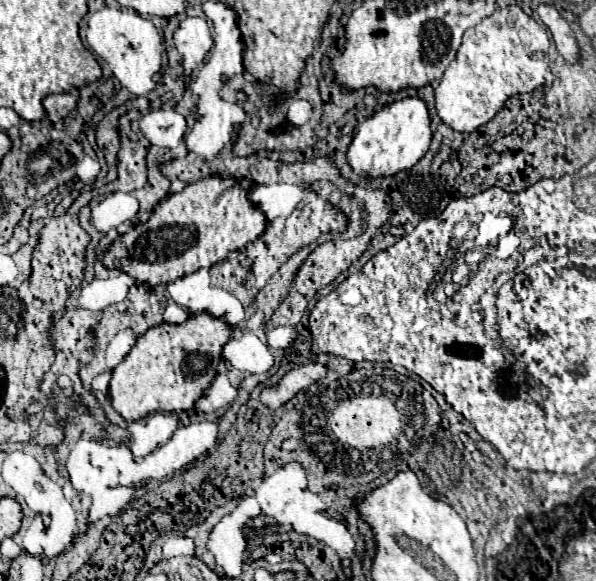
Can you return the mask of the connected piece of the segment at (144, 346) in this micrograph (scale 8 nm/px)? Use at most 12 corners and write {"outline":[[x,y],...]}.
{"outline":[[198,314],[142,334],[112,370],[126,420],[192,410],[230,326]]}

